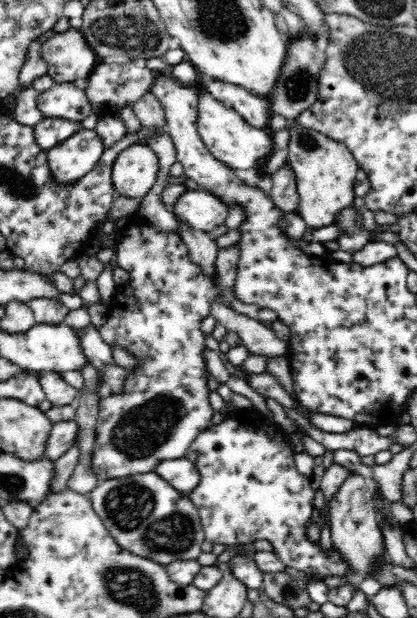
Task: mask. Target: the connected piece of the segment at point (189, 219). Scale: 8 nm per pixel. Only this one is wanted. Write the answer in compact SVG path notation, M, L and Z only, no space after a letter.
M203 189L187 190L174 208L173 214L178 222L206 233L224 224L230 210L230 206Z

